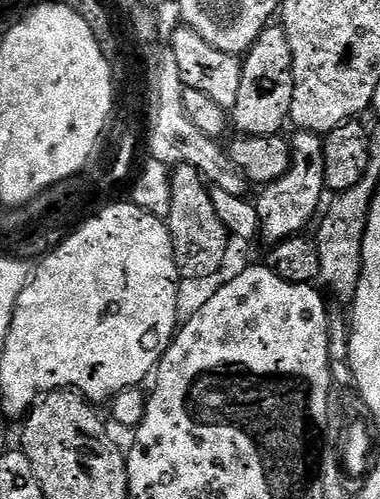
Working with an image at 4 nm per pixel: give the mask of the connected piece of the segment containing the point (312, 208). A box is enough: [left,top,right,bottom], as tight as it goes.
[255,130,327,244]

